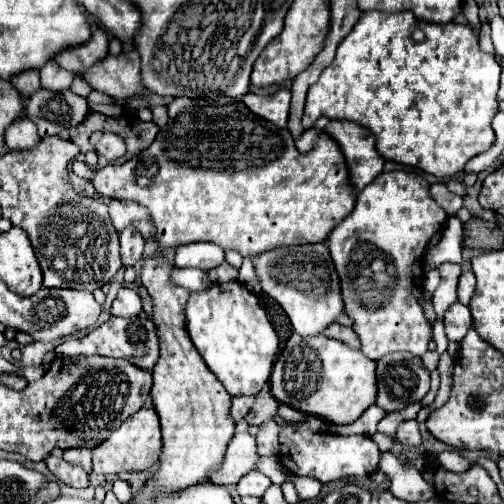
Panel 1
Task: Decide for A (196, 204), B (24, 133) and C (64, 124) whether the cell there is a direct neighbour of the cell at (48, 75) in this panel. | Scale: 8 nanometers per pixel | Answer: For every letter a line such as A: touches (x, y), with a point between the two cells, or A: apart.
A: apart
B: apart
C: touches (53, 89)

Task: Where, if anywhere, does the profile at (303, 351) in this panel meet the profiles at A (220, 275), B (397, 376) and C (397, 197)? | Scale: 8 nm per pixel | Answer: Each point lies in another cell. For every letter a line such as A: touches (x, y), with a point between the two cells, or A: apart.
A: apart
B: touches (377, 382)
C: touches (366, 355)

